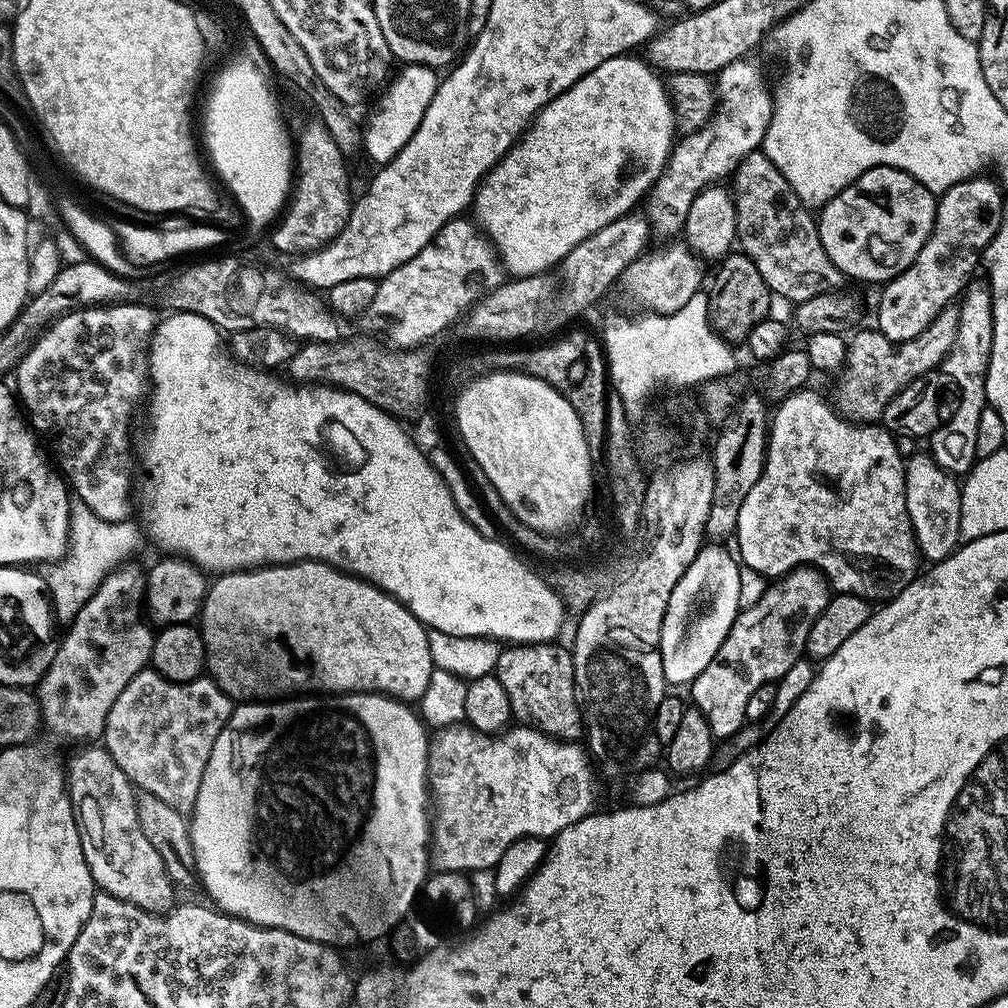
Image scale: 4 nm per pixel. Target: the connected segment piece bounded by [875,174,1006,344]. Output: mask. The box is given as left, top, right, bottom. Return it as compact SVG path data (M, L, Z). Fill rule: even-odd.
M984 174L973 176L972 179L958 182L958 186L942 193L936 201L936 221L932 232L926 238L922 250L918 250L918 258L914 258L914 262L905 272L883 285L884 293L881 294L880 305L876 308L875 327L894 343L901 344L918 338L918 334L922 334L922 330L926 330L926 326L930 326L930 322L938 318L940 311L965 291L973 279L972 271L976 267L978 269L981 267L986 246L990 246L994 234L998 234L998 226L1006 210L1004 196L1000 193L999 186L986 177Z

